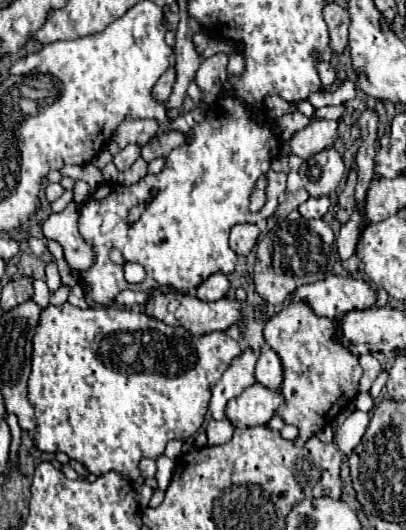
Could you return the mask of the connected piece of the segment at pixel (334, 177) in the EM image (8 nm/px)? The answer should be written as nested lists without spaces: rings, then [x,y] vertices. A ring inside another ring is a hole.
[[[329,146],[305,160],[299,168],[299,176],[309,196],[327,196],[345,176],[345,164],[337,148]]]

